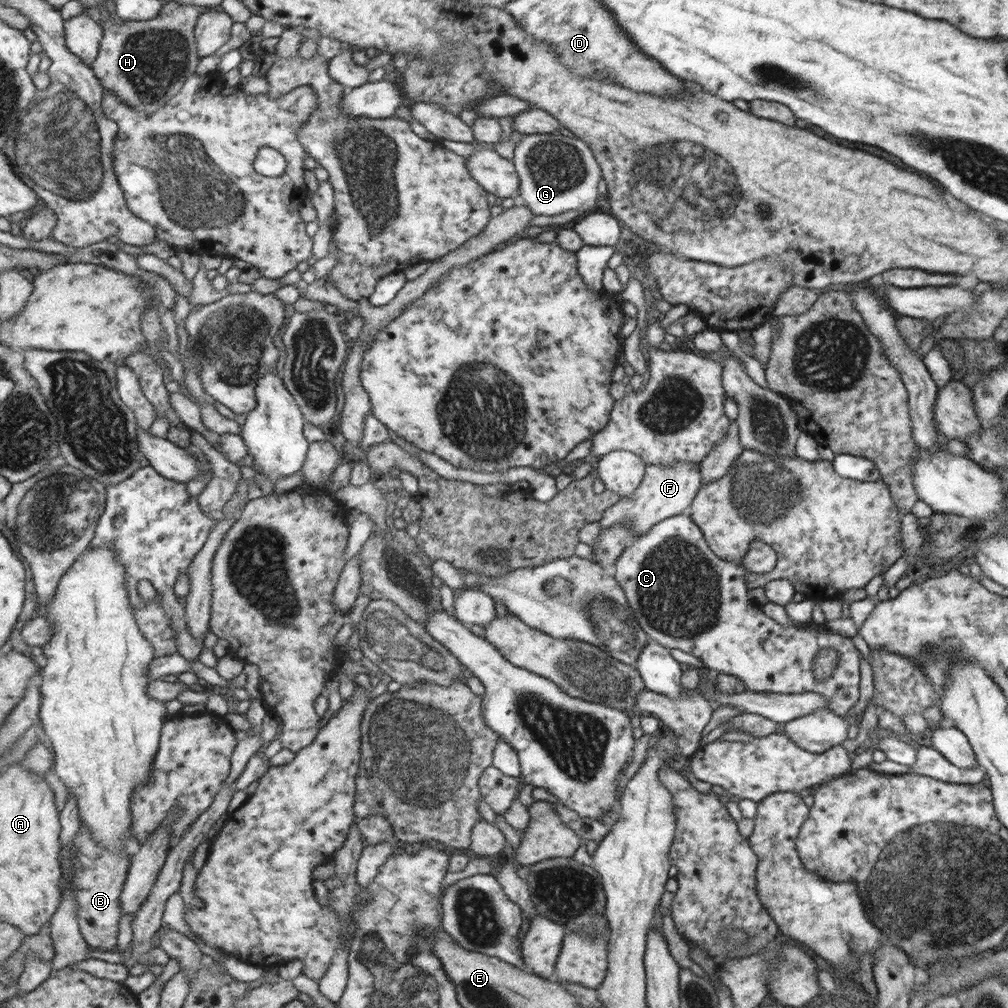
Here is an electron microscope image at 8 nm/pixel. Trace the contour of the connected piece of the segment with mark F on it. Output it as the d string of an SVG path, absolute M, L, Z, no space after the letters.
M689 461L674 462L671 466L645 464L645 474L639 487L631 495L622 497L617 503L602 514L599 519L601 529L613 527L615 523L623 523L632 530L634 536L646 533L660 520L681 514L694 500L698 488L701 486L700 470L697 465Z

